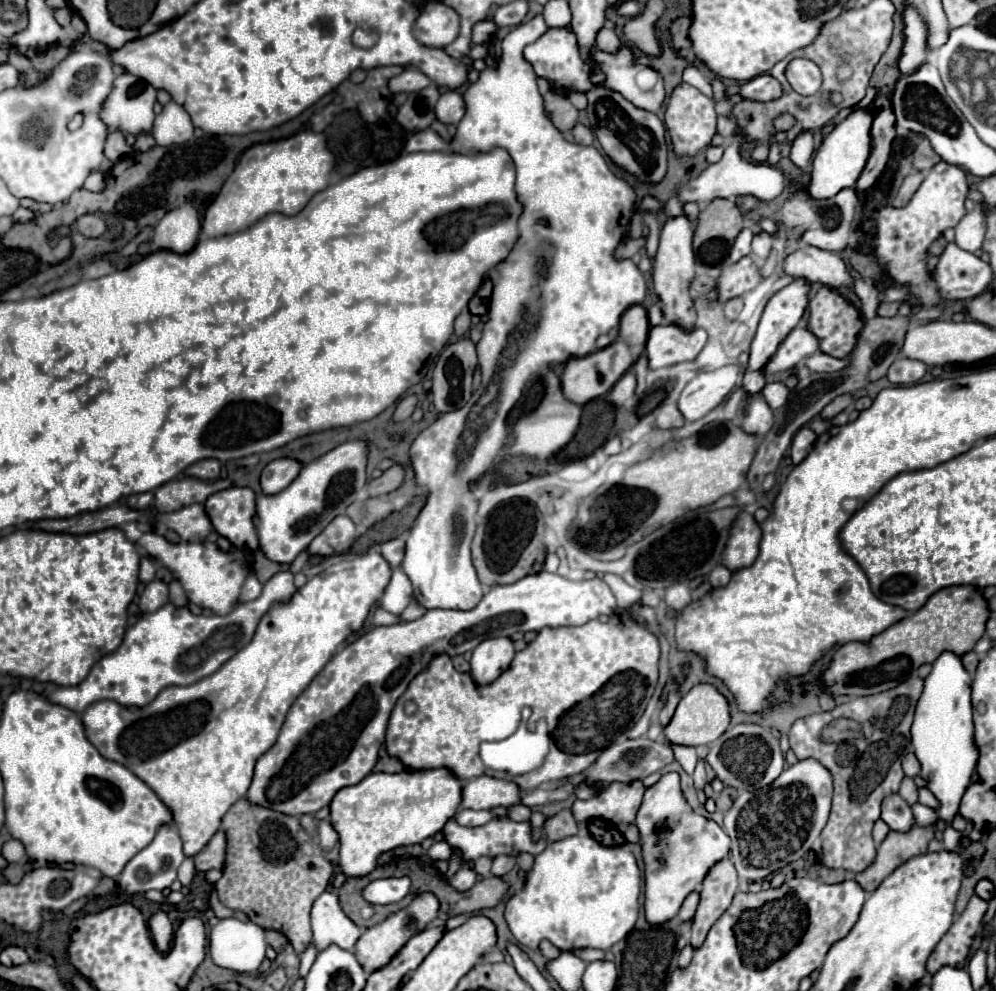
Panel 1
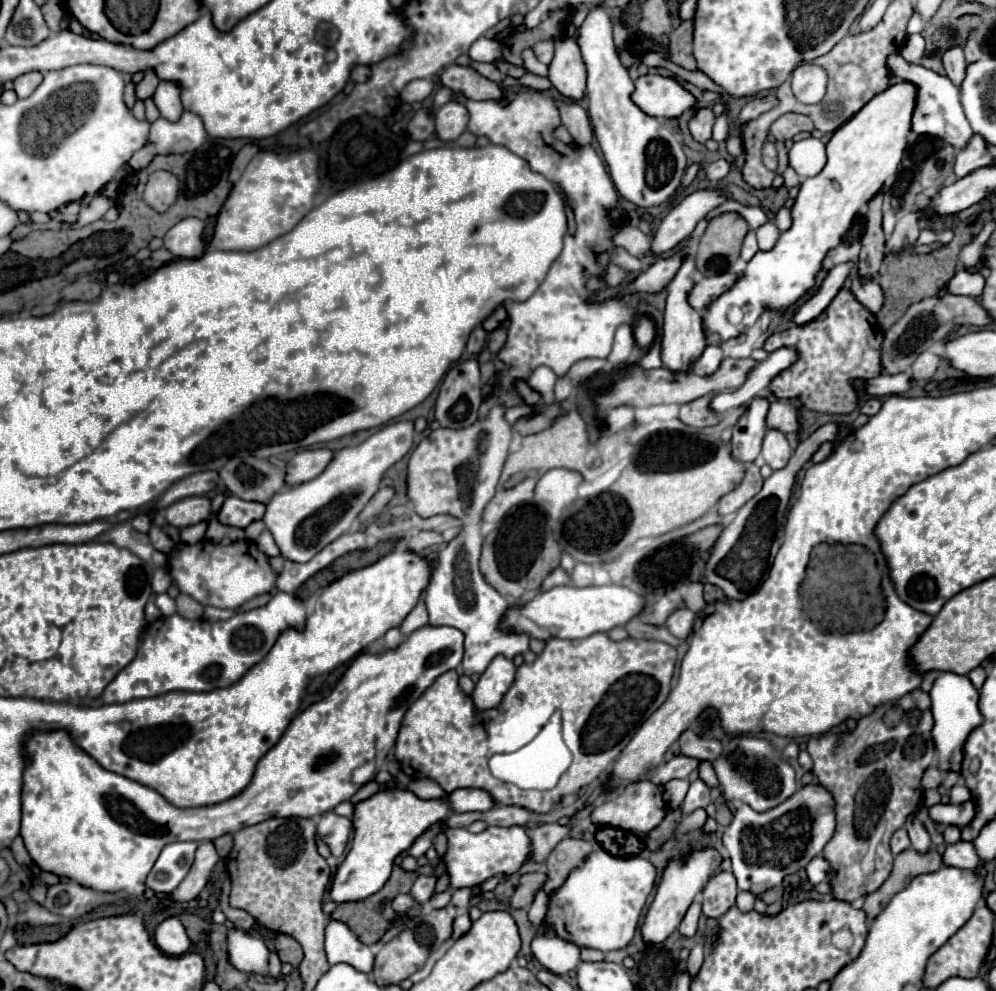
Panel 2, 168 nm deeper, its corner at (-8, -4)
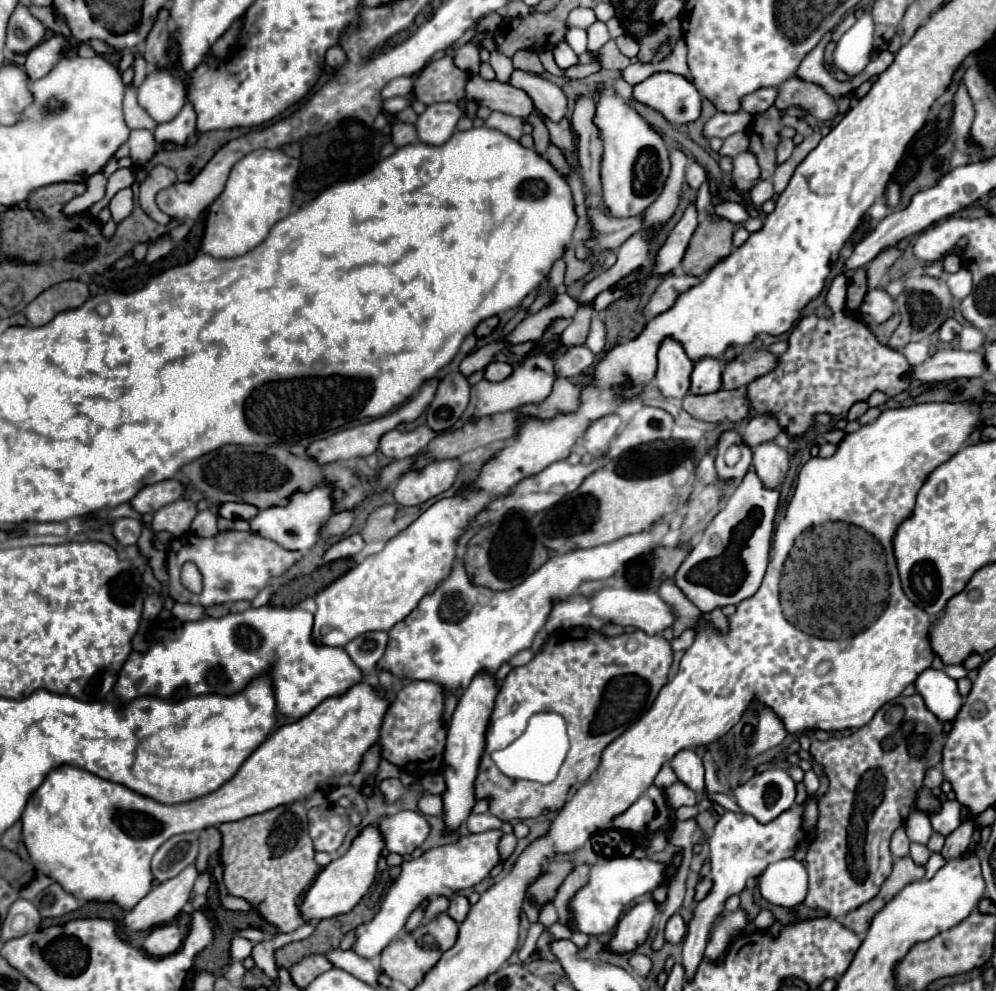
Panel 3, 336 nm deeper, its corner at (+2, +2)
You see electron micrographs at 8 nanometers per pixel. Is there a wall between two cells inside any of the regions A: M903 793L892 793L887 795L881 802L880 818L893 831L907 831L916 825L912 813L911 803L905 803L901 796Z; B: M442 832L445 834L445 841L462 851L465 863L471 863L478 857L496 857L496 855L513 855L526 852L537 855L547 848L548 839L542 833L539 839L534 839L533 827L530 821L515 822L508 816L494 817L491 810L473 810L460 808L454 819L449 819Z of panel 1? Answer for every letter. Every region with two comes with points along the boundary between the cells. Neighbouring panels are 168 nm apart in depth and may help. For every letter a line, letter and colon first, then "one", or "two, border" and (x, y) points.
A: one
B: two, border (493, 815), (487, 822), (476, 826), (463, 826), (453, 820)

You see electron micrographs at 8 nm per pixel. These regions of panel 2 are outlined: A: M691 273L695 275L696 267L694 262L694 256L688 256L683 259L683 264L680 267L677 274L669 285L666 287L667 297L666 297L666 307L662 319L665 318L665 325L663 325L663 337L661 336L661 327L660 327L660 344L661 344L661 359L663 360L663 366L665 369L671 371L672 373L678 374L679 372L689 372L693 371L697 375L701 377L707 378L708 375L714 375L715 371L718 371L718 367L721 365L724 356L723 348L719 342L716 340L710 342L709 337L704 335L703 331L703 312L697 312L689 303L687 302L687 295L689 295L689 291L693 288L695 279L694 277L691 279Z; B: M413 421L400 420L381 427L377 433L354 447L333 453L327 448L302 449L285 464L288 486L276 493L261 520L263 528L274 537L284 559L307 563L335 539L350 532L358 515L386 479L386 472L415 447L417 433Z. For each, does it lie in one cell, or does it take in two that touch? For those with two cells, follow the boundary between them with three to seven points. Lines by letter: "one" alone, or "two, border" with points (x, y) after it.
A: two, border (709, 341), (692, 363), (690, 370)
B: two, border (334, 454), (320, 473), (308, 480), (288, 486)

